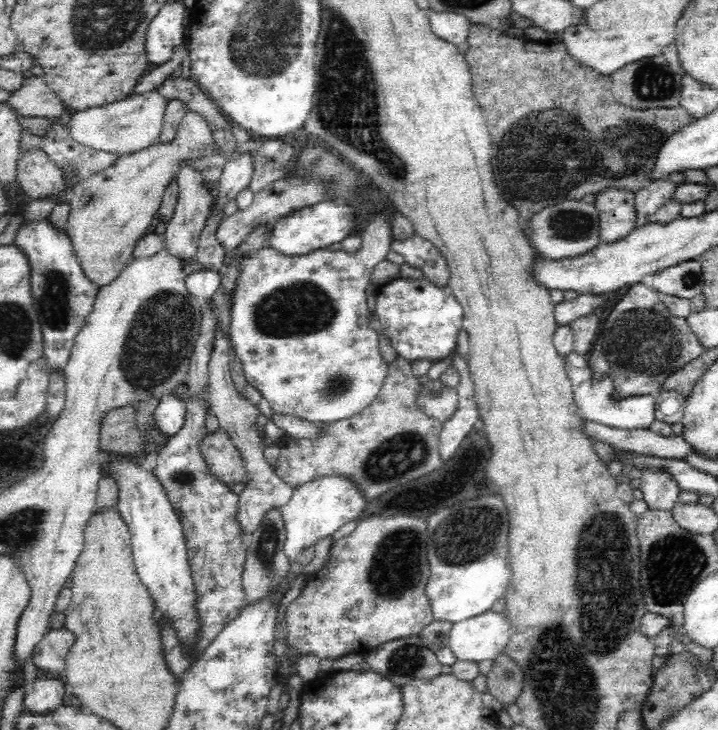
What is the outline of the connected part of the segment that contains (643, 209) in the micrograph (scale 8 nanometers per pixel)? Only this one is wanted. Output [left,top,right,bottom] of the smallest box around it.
[635,178,684,226]

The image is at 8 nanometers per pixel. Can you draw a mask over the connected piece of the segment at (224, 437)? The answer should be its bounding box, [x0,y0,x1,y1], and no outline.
[200,427,246,486]

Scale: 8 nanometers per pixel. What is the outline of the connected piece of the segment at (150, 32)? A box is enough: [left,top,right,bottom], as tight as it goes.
[145,2,185,65]

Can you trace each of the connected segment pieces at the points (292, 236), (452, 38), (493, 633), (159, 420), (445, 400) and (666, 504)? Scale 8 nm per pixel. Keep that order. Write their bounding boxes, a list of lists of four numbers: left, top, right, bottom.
[[270,200,356,256],[426,10,473,44],[449,611,511,663],[152,393,186,438],[416,379,458,423],[640,470,681,511]]

